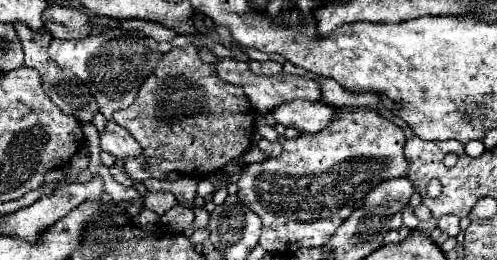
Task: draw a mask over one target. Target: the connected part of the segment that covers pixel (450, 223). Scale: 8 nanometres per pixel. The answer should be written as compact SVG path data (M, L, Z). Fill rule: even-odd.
M443 216L441 220L437 220L437 228L441 232L447 232L449 236L457 236L459 234L459 216Z

